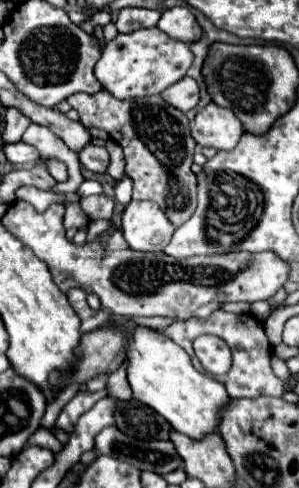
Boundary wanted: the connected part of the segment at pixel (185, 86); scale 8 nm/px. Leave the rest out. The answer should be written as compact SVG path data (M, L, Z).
M184 77L166 91L162 91L160 97L164 97L168 105L174 105L182 113L186 113L198 105L198 83L192 77Z

